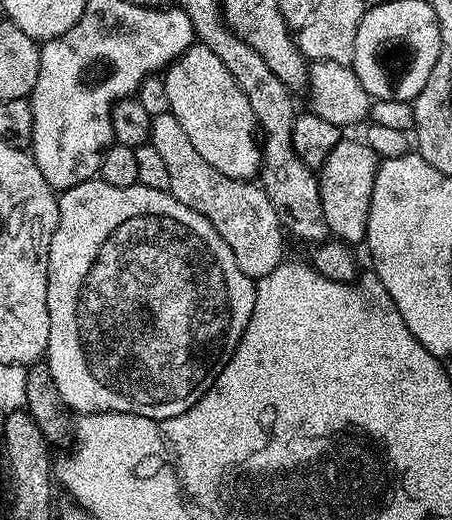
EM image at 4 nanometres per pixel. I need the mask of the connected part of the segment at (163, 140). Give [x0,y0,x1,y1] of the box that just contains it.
[149,113,284,280]

